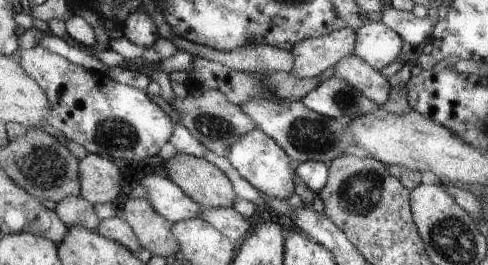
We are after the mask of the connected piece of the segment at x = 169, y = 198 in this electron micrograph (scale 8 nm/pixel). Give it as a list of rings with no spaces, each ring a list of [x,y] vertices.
[[[153,174],[144,177],[141,183],[148,189],[146,199],[152,207],[172,223],[191,220],[201,215],[203,206],[172,179]]]

